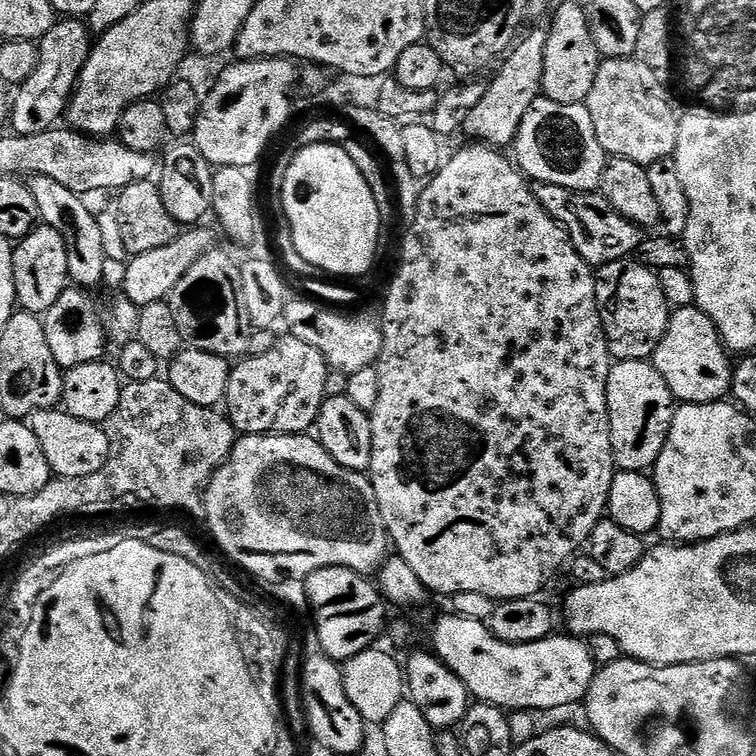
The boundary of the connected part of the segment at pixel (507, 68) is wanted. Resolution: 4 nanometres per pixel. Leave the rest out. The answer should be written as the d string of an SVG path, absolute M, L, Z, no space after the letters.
M543 27L533 28L536 28L533 32L525 31L513 43L502 63L495 69L496 77L487 81L482 102L478 102L474 110L470 110L470 118L466 118L462 132L473 141L489 146L511 145L522 126L522 118L526 118L526 114L532 109L532 103L541 96L542 66L546 62L548 33Z

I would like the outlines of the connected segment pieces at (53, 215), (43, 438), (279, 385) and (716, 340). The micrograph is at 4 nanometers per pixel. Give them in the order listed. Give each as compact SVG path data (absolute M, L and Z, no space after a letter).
M34 176L27 181L27 186L37 202L35 215L42 221L43 227L58 230L58 234L62 234L62 242L66 242L69 281L81 290L98 287L104 280L104 266L109 261L102 246L97 216L86 210L81 197L74 190L66 190L66 186L54 182L54 178Z
M47 408L30 417L30 426L34 430L34 438L38 438L42 446L42 454L46 454L46 462L50 462L53 477L61 480L86 478L90 474L98 474L98 470L106 466L110 438L101 425L82 422L82 418L74 418L63 410Z
M284 334L277 338L274 346L270 346L270 351L266 354L248 356L237 364L240 365L235 365L232 368L228 379L228 389L224 395L228 421L232 423L237 433L246 436L270 436L273 434L295 436L307 433L315 425L320 413L320 405L326 399L324 395L326 374L330 369L326 358L322 358L322 354L318 354L318 350L314 350L314 346L302 342L302 338Z
M695 306L677 308L669 315L664 340L658 346L650 361L666 378L673 397L685 404L713 404L716 400L725 399L732 390L733 361L724 347L714 322L702 309Z

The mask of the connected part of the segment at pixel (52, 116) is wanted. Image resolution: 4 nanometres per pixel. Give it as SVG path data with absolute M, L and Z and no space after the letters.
M64 18L38 41L38 66L34 66L34 74L19 85L17 92L20 93L17 96L15 93L10 104L10 128L15 135L42 134L61 123L67 113L68 102L72 99L72 91L76 88L76 80L88 61L88 36L89 29L79 19Z

